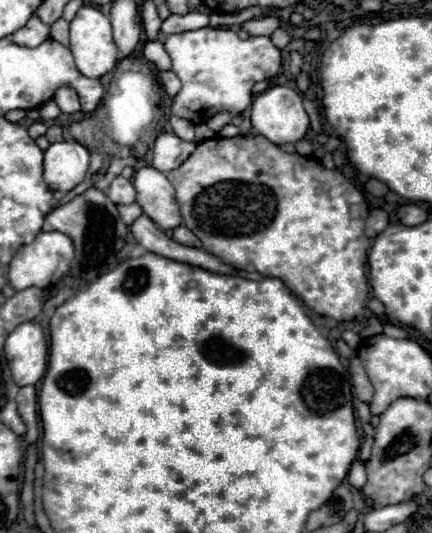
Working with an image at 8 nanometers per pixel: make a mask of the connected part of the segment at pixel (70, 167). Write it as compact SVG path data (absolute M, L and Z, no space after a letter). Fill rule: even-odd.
M76 140L54 142L44 152L42 178L50 190L70 192L84 180L88 160L90 160L88 150Z

